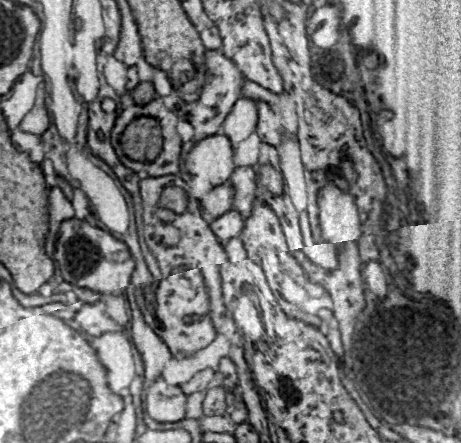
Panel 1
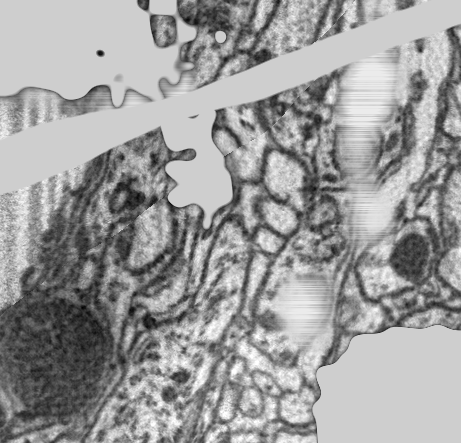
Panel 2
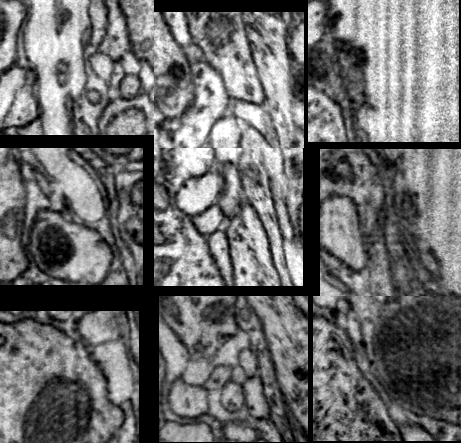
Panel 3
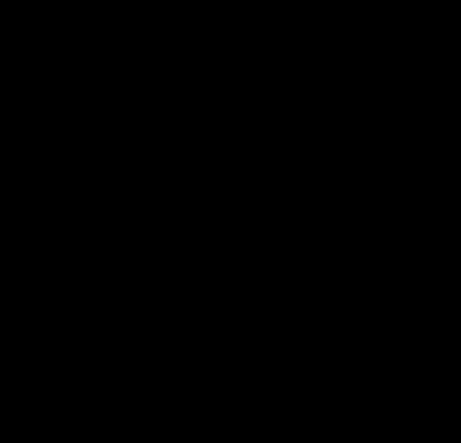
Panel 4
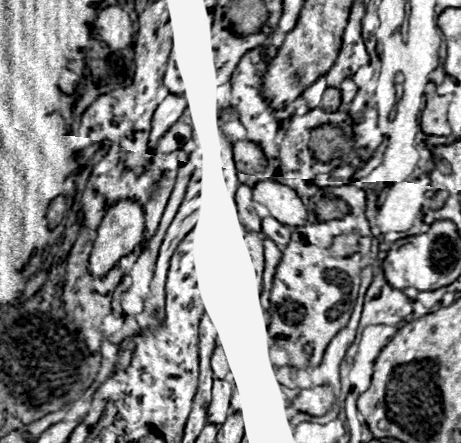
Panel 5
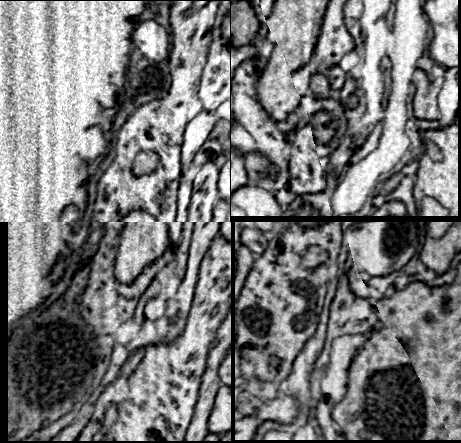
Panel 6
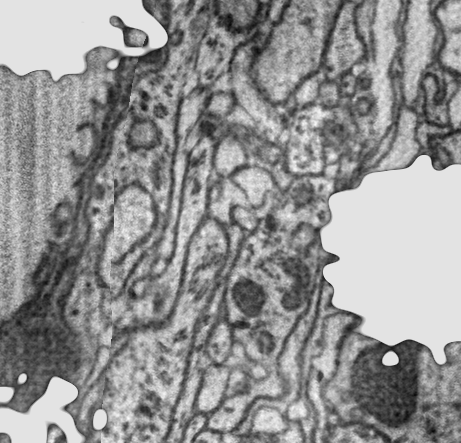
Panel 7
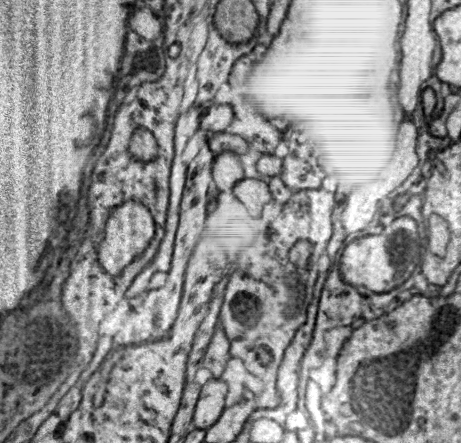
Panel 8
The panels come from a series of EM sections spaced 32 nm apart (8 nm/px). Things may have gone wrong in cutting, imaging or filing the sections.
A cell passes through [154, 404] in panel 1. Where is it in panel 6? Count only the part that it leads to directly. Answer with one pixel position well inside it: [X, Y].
[285, 409]

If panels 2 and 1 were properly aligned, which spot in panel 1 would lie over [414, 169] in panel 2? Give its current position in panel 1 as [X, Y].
[77, 167]

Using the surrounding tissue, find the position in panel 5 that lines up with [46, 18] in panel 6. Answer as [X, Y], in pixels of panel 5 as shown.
[5, 5]

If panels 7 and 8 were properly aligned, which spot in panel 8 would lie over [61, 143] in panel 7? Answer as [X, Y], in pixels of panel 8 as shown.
[62, 130]

